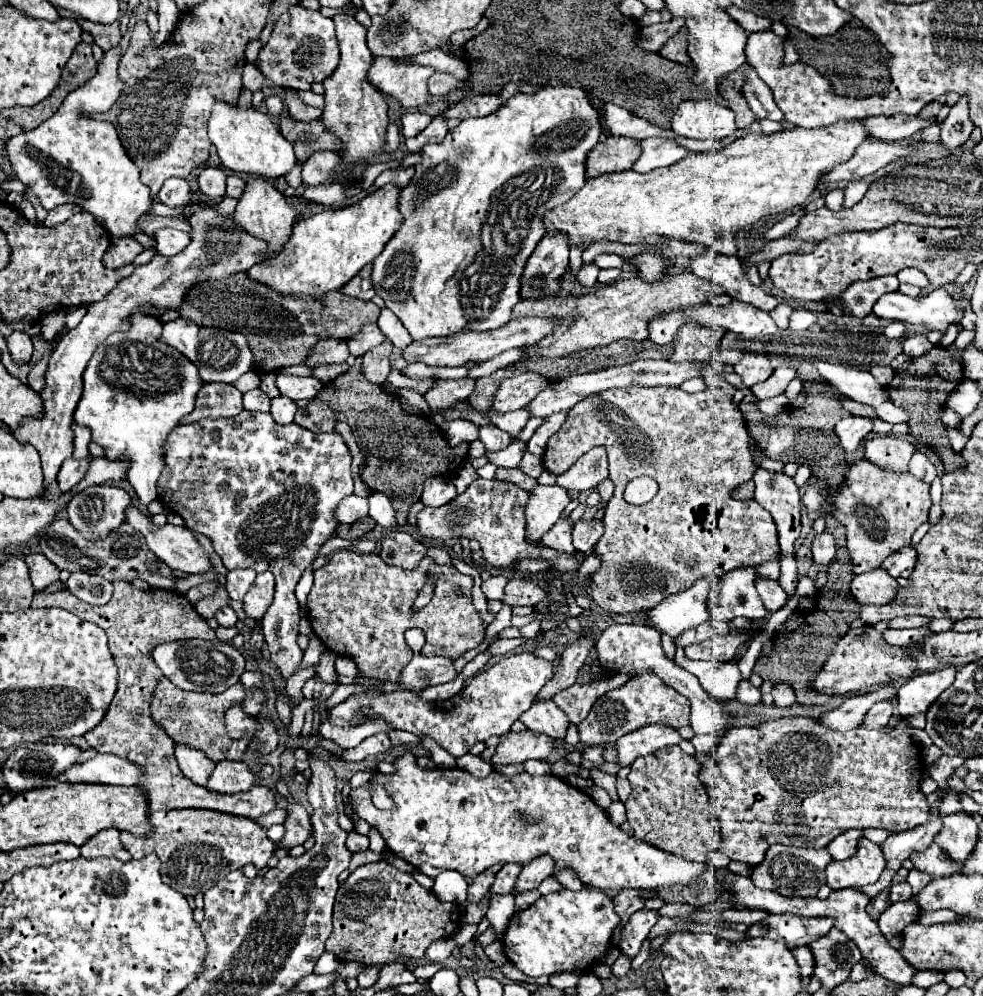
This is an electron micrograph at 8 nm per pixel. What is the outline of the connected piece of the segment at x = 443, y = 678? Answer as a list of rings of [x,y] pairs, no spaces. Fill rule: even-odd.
[[[414,653],[412,661],[404,667],[398,685],[406,689],[426,689],[432,685],[448,683],[452,679],[456,679],[452,659],[424,657],[420,653]]]

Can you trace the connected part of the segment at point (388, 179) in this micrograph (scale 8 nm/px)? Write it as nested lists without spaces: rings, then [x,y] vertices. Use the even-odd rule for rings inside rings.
[[[408,167],[408,169],[388,169],[382,175],[378,175],[374,187],[384,187],[386,183],[394,183],[398,187],[406,187],[412,177],[414,177],[414,167]]]

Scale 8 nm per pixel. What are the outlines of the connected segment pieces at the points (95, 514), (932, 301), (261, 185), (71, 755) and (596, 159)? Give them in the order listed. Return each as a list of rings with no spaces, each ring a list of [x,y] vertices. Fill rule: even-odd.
[[[94,485],[74,495],[66,513],[76,531],[90,541],[98,541],[126,521],[126,507],[130,507],[130,495],[124,489]]]
[[[934,289],[920,299],[906,297],[900,291],[886,293],[876,301],[874,313],[888,323],[902,321],[922,325],[938,333],[946,333],[950,325],[960,323],[960,307],[946,289]]]
[[[250,179],[246,183],[246,191],[242,199],[236,205],[236,211],[232,213],[232,227],[238,227],[240,231],[246,231],[248,235],[254,235],[258,239],[264,239],[268,243],[268,251],[264,253],[266,259],[278,255],[282,247],[290,241],[292,225],[296,219],[296,211],[288,205],[286,197],[278,193],[266,179]]]
[[[34,743],[18,747],[4,763],[2,775],[12,791],[26,791],[78,763],[78,757],[80,749],[70,743]]]
[[[610,135],[604,143],[598,143],[590,153],[588,153],[588,163],[586,163],[586,177],[596,177],[602,173],[610,171],[626,171],[632,169],[634,161],[640,155],[638,139],[634,137],[620,137],[620,135]]]

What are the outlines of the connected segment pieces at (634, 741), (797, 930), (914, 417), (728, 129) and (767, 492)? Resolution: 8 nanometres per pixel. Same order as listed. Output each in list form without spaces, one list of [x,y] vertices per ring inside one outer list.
[[[646,725],[640,731],[628,733],[618,743],[614,743],[618,753],[618,765],[626,767],[632,765],[636,757],[654,753],[658,749],[678,745],[683,738],[676,729],[666,725]]]
[[[792,913],[768,915],[766,919],[768,919],[768,929],[764,929],[764,925],[752,925],[748,929],[748,935],[762,937],[768,931],[770,939],[784,941],[784,945],[788,949],[810,945],[814,939],[826,935],[834,925],[834,919],[800,917],[800,915],[792,915]]]
[[[896,389],[896,397],[892,399],[898,407],[902,407],[910,415],[910,433],[918,439],[924,439],[934,451],[938,451],[944,461],[946,471],[954,471],[964,467],[964,459],[956,455],[950,447],[946,429],[940,421],[938,411],[944,407],[948,393],[942,391],[916,391],[916,389]]]
[[[684,101],[672,117],[672,131],[688,139],[726,139],[736,131],[734,111],[716,101]]]
[[[757,468],[752,480],[755,484],[754,499],[772,515],[776,527],[778,527],[778,537],[782,545],[782,559],[794,559],[794,543],[796,543],[796,533],[800,533],[800,491],[794,483],[792,477],[786,477],[783,472],[768,471]]]

